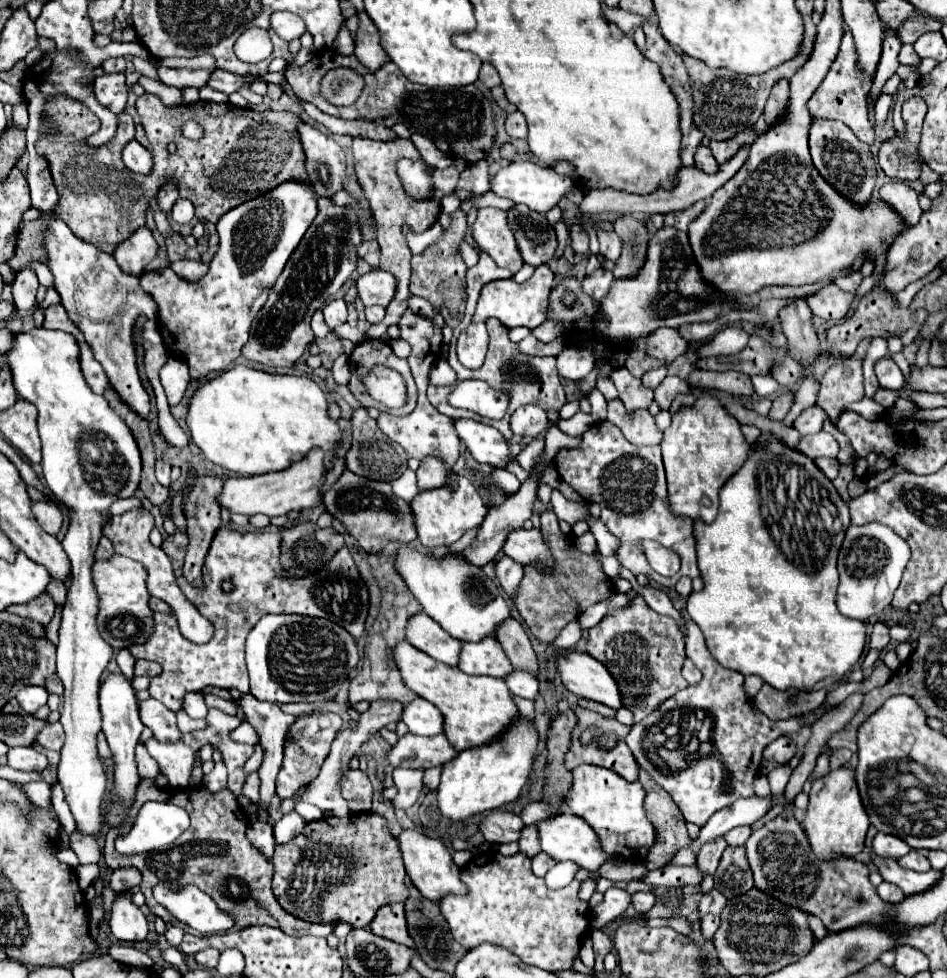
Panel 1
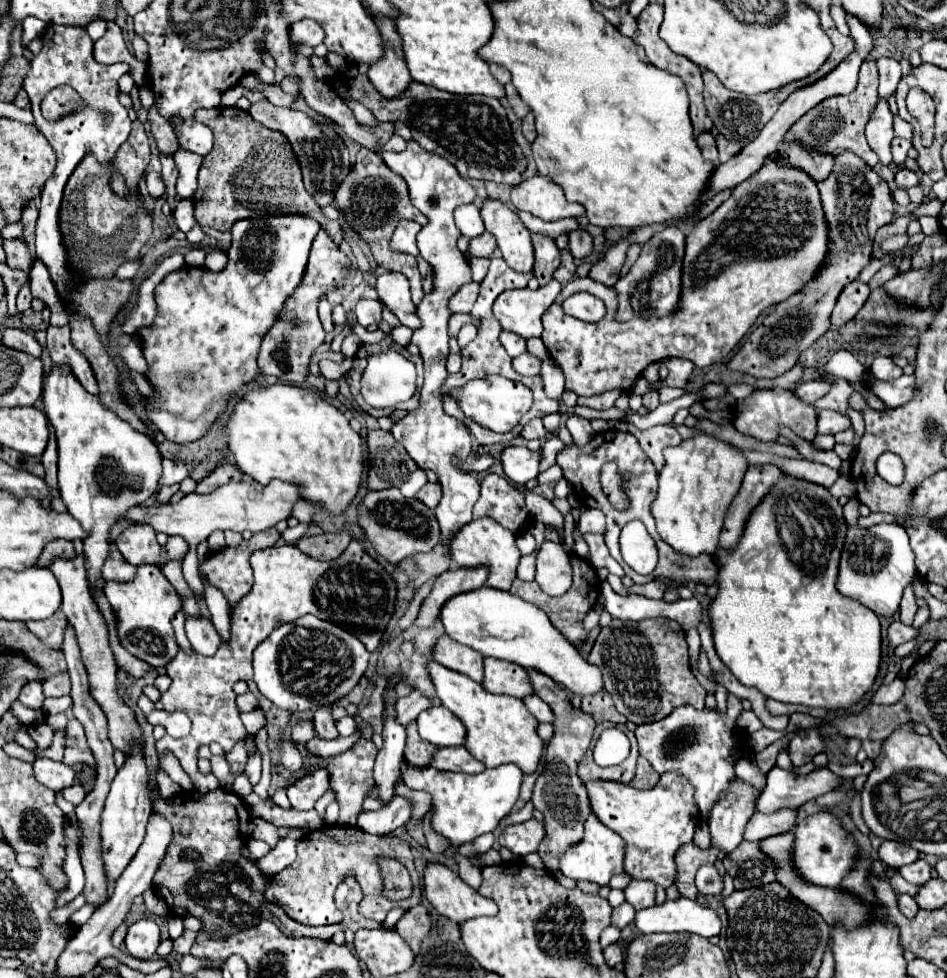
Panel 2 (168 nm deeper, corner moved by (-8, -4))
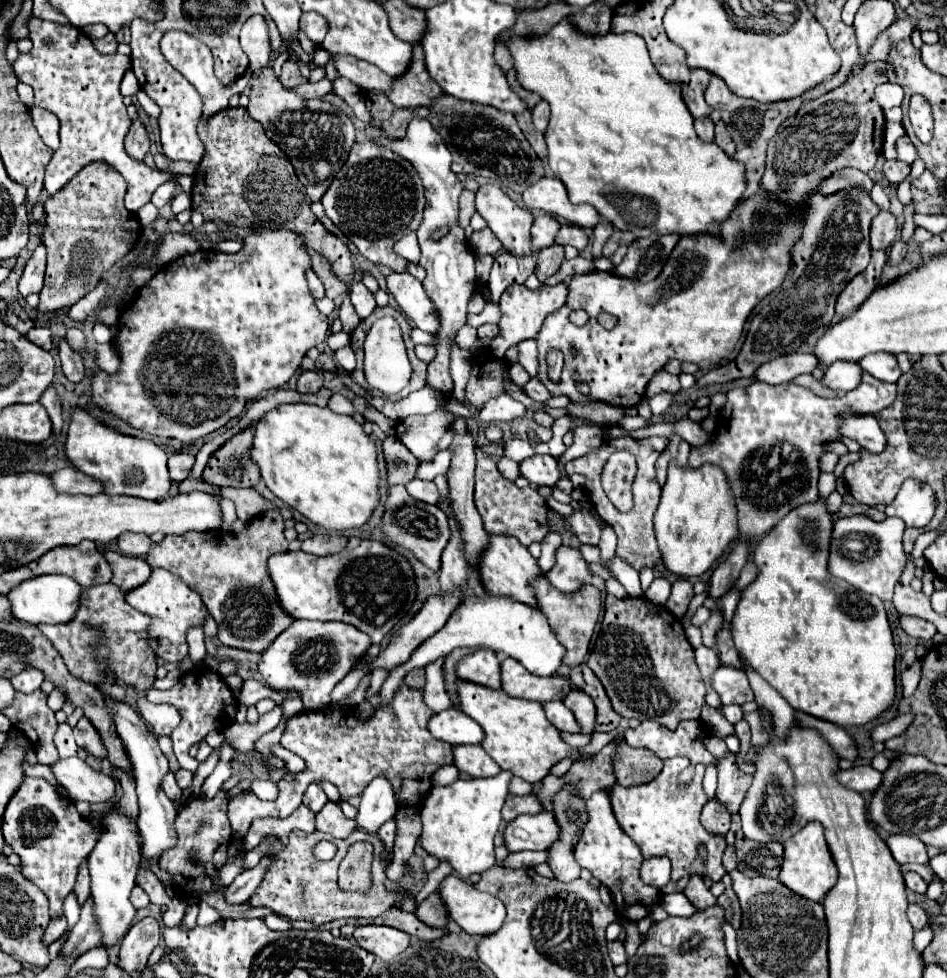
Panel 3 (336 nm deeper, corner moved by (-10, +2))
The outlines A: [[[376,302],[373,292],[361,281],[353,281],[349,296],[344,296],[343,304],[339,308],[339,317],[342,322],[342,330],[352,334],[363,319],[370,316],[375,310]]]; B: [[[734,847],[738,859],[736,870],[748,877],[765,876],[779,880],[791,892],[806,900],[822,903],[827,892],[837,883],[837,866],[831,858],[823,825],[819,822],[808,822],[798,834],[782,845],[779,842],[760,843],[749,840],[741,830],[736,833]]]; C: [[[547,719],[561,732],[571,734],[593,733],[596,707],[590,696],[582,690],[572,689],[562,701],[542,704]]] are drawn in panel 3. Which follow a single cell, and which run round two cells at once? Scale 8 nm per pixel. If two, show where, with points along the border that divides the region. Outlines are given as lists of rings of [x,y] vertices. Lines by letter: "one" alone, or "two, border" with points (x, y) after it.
A: two, border (349, 296), (354, 311), (361, 321)
B: two, border (782, 844), (783, 856), (778, 876), (775, 878)
C: two, border (562, 700), (562, 703), (572, 713), (582, 731)

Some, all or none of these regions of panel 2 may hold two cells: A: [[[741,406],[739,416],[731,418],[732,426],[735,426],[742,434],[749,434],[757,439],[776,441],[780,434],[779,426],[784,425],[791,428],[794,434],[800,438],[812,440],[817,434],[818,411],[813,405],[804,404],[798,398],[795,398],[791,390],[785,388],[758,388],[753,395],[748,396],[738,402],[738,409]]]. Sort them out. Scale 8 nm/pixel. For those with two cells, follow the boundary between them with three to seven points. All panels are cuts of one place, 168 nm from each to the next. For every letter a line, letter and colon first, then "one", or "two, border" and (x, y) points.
A: one

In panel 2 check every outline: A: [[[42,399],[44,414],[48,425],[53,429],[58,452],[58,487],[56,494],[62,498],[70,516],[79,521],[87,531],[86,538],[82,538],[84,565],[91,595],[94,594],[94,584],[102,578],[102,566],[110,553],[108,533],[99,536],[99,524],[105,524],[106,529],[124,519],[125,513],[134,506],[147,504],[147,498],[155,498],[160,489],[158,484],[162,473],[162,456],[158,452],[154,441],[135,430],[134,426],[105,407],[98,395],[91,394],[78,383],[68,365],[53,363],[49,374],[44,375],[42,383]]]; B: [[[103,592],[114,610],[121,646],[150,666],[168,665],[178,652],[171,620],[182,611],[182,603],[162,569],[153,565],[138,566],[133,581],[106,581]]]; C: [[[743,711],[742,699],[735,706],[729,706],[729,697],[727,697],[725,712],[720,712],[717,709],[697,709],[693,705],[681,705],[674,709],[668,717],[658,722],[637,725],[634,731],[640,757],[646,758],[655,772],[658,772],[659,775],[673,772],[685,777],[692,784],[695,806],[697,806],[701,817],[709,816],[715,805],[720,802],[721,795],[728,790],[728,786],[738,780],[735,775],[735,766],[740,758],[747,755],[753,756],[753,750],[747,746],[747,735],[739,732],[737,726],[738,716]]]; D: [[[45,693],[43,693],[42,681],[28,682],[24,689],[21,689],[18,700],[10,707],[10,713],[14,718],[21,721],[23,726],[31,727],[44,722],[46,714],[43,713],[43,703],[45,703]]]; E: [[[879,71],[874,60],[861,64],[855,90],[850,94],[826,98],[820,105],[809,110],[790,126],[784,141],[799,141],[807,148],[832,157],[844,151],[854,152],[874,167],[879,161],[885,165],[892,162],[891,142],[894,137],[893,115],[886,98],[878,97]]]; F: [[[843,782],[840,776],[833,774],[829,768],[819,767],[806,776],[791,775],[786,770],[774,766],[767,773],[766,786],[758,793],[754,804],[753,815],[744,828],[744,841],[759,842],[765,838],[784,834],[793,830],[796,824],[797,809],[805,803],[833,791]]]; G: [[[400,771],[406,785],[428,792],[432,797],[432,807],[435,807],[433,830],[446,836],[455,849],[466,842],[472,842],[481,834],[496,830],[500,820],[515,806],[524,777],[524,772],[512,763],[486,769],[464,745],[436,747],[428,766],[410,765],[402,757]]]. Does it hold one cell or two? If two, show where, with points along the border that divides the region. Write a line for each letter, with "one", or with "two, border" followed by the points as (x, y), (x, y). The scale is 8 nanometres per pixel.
A: one
B: one
C: one
D: two, border (18, 701), (28, 707), (41, 709)
E: two, border (878, 97), (869, 113), (865, 125), (865, 136), (868, 144), (880, 160)
F: two, border (796, 809), (783, 808), (770, 814), (759, 812), (753, 814)
G: two, border (428, 766), (431, 765), (451, 772), (466, 773), (477, 773), (485, 769)

